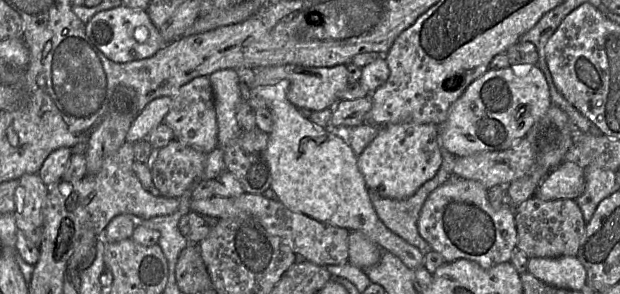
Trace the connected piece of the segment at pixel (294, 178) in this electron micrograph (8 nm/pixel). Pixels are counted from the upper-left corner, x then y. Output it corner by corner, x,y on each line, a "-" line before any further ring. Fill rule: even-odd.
234,68
241,81
250,88
251,96
264,99
268,109
272,113
273,128
269,133
267,145
267,159
271,169
270,188
278,196
288,209
302,213
313,219
329,223
349,231
360,231
371,241
375,242
382,250
386,250
397,256
408,268
415,270
424,266
424,255
415,246
390,231
378,218
369,197
369,189
363,175
358,169
358,156
348,143
348,137
343,139
335,129
325,129
313,123
305,117
299,109
287,98
290,82
283,79
274,85
252,87
255,78
254,70
250,68

